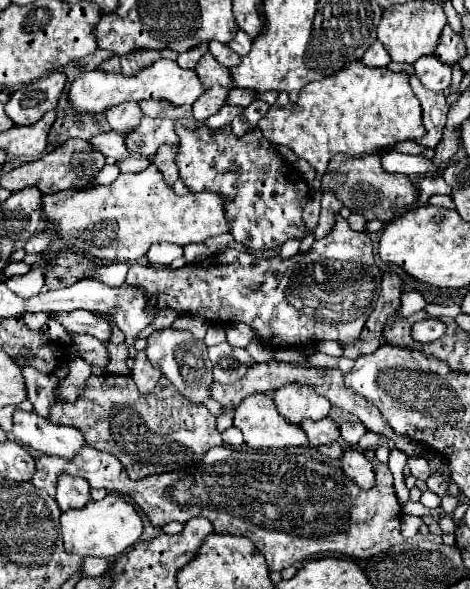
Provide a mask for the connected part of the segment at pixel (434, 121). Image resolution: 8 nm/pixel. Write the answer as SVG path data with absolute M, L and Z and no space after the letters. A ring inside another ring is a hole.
M390 62L388 70L392 70L392 72L406 72L410 76L410 86L412 86L412 92L416 94L416 98L422 104L422 110L424 110L422 116L424 116L424 126L426 126L424 140L416 140L416 142L424 144L428 148L436 148L440 138L442 138L442 130L446 128L448 108L446 108L444 92L430 92L428 88L424 88L420 84L420 80L416 78L416 74L414 74L414 66Z

